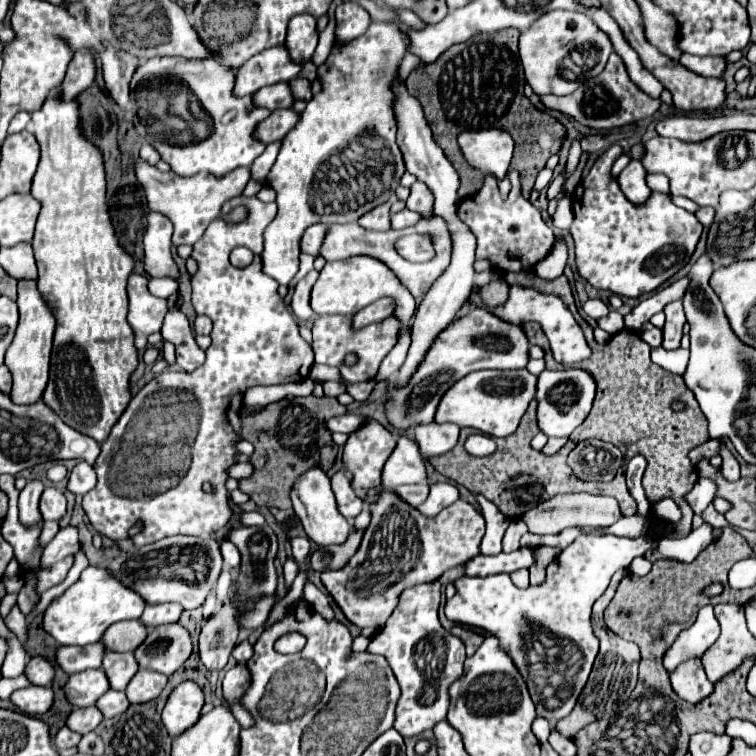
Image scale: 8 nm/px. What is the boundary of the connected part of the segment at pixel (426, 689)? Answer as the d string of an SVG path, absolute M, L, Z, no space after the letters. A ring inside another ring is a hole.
M440 582L420 584L402 592L398 608L386 622L386 628L372 638L368 652L386 656L400 684L402 696L396 708L394 728L402 736L418 736L446 718L450 696L448 688L462 676L466 650L464 642L442 628L438 620Z

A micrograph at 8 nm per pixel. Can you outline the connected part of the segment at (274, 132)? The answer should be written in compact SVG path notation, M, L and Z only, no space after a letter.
M274 110L272 116L264 120L264 124L262 124L262 122L258 124L256 136L258 136L264 144L282 140L298 120L300 120L300 114L294 112L294 110Z

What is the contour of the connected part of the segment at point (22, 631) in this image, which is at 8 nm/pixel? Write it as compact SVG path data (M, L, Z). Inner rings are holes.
M17 604L11 609L7 617L4 618L6 626L17 636L22 645L27 640L28 622L25 616L20 612Z

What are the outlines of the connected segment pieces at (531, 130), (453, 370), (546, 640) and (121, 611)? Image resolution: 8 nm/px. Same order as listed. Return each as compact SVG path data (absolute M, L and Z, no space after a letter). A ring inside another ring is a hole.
M514 28L492 34L476 34L468 42L454 44L436 62L430 64L430 74L426 74L422 68L416 68L406 78L410 94L422 102L436 144L444 150L446 158L460 174L462 184L458 192L462 194L462 198L468 198L482 188L482 172L476 172L476 168L472 168L464 160L456 142L458 134L466 128L500 128L510 132L516 152L520 152L522 156L520 174L524 198L530 198L534 180L546 166L546 160L562 148L566 128L556 118L532 106L532 102L524 96L524 84L526 80L518 58L518 30Z
M476 308L472 314L454 320L440 336L436 338L434 346L428 350L424 362L404 388L394 388L390 384L392 400L388 404L388 420L396 428L410 428L414 424L428 424L434 420L436 408L444 392L462 376L476 372L476 370L514 370L526 368L528 362L530 342L520 326L504 322L482 308Z
M614 534L578 536L548 566L546 580L540 586L530 586L526 590L514 588L510 574L506 572L484 578L460 576L452 582L456 586L456 594L446 602L446 616L458 624L480 626L506 644L516 668L528 680L528 690L538 716L554 724L568 716L576 706L598 654L598 638L590 626L592 604L608 588L612 574L620 568L628 568L636 556L644 556L652 542L654 538L650 534L638 538ZM546 664L582 664L582 670L578 672L574 684L568 686L566 678L558 672L554 676L548 674L544 670Z
M88 566L78 582L74 582L60 598L56 598L44 612L44 630L56 638L62 646L86 646L100 642L106 628L120 620L140 618L146 604L144 598L126 588L120 580L108 572L108 568Z

